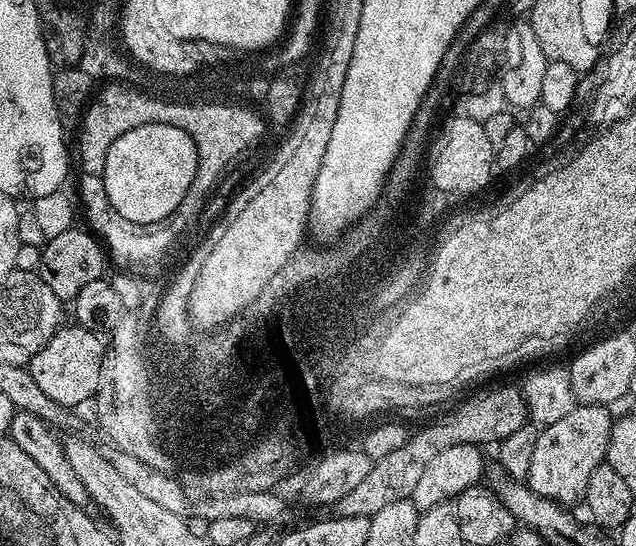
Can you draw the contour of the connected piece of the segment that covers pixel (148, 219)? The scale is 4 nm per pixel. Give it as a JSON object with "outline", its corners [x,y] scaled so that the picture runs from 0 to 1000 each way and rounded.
{"outline":[[[242,225],[214,233],[181,255],[167,284],[162,326],[179,385],[222,416],[245,416],[272,396],[297,326],[305,326],[311,289],[308,264],[294,236]]]}

